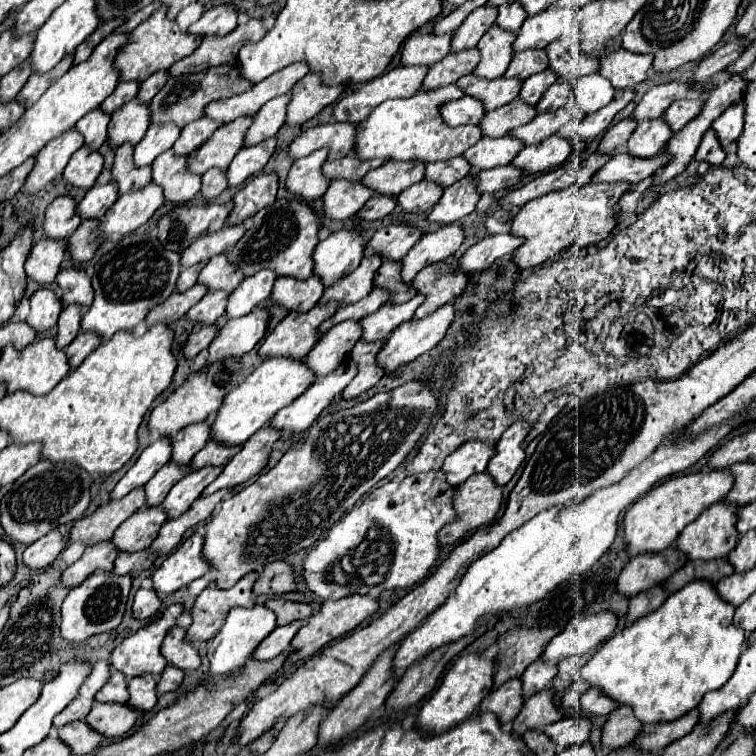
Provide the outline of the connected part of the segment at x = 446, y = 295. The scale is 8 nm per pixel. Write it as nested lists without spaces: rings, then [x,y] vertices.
[[[449,258],[449,260],[437,262],[437,264],[425,266],[415,276],[411,286],[417,290],[417,294],[425,296],[425,302],[417,308],[417,312],[413,316],[415,320],[429,316],[431,312],[435,312],[437,308],[455,300],[463,292],[469,276],[463,272],[453,272],[455,264],[457,264],[457,258]]]

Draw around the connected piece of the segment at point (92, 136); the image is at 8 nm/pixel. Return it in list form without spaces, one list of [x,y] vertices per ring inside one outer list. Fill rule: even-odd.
[[[99,108],[95,112],[89,112],[87,116],[83,116],[77,122],[77,132],[85,138],[85,146],[89,146],[91,150],[99,150],[101,144],[107,140],[107,124],[109,124],[109,116],[103,114]]]

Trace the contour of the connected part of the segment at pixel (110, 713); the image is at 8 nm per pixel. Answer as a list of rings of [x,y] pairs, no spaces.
[[[95,704],[85,720],[89,720],[95,730],[109,738],[129,732],[141,716],[145,716],[145,712],[129,708],[129,704]]]

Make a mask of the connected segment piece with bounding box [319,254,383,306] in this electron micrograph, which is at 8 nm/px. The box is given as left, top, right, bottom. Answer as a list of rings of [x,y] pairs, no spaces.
[[[377,254],[365,256],[351,274],[343,276],[337,284],[333,284],[325,290],[319,304],[337,302],[339,306],[345,306],[345,304],[353,304],[353,302],[365,298],[373,290],[373,274],[377,272],[381,262],[383,260]]]

